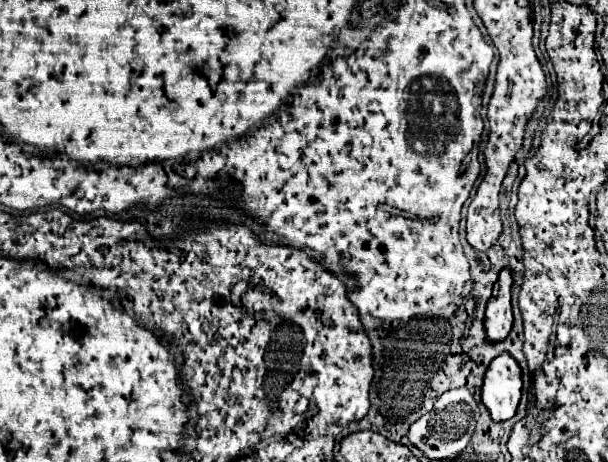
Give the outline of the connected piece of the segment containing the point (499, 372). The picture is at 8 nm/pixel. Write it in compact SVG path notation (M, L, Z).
M500 354L492 360L484 374L482 404L488 408L494 422L510 420L516 414L522 390L522 372L510 354Z

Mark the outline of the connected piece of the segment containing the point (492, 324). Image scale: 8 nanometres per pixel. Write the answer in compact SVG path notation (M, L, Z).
M502 270L492 296L486 306L484 316L484 330L488 342L502 342L512 330L512 306L510 306L510 288L512 288L512 274L510 270Z

